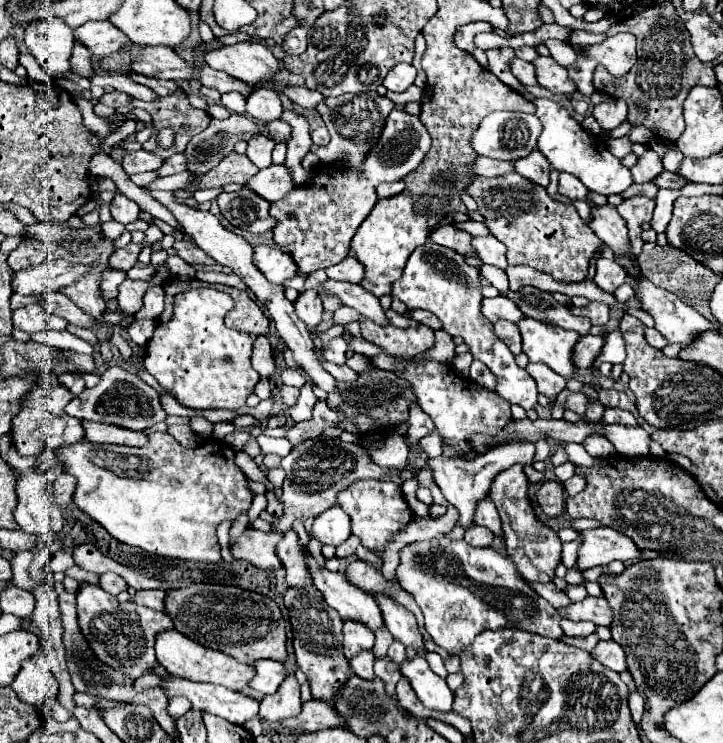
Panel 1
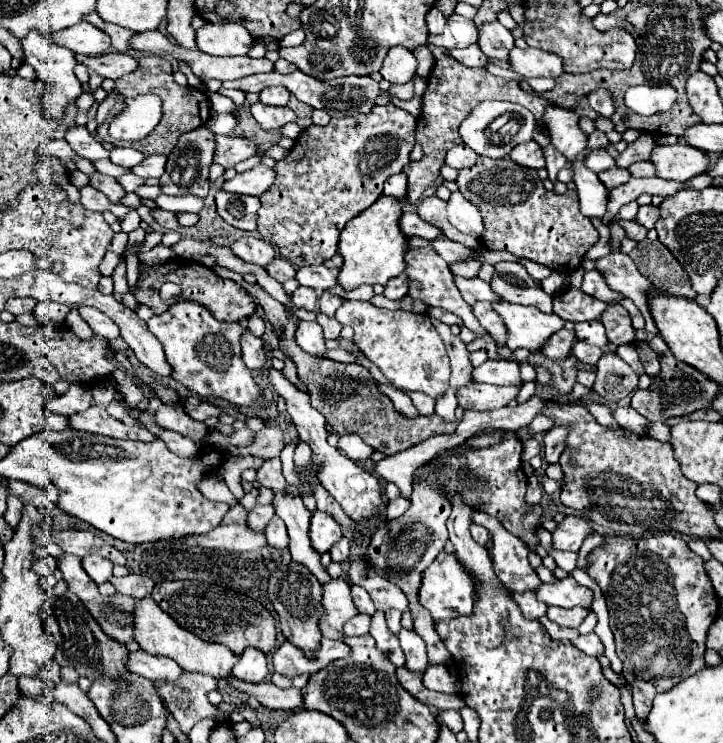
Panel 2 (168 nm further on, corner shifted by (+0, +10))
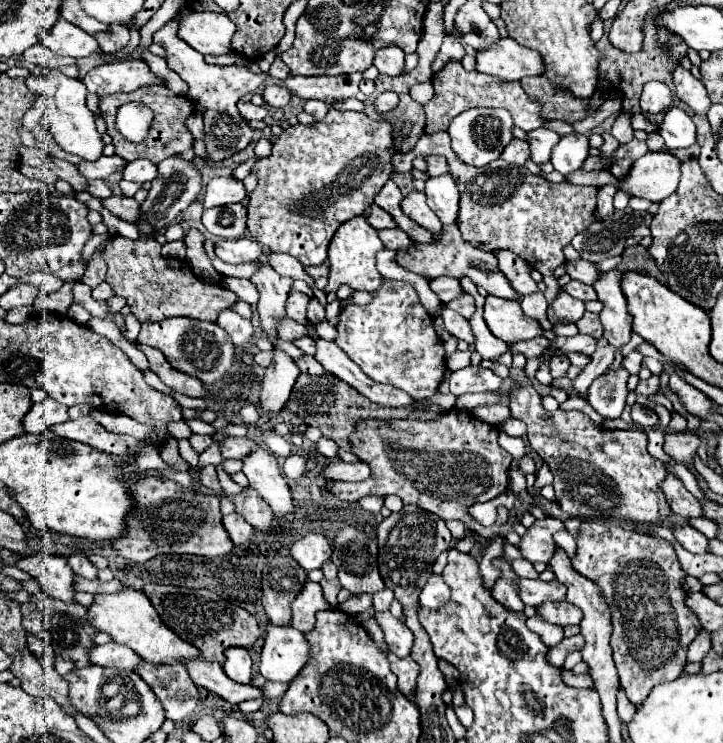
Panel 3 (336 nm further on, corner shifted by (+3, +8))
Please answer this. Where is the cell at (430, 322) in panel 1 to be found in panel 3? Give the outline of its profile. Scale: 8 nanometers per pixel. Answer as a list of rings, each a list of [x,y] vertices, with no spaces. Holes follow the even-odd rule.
[[[445,308],[441,318],[443,318],[445,328],[447,328],[449,334],[457,336],[459,340],[465,340],[467,344],[473,344],[473,342],[475,342],[475,340],[473,340],[473,332],[471,332],[471,328],[469,328],[469,322],[467,322],[465,318],[461,318],[461,314],[457,314],[455,310]]]

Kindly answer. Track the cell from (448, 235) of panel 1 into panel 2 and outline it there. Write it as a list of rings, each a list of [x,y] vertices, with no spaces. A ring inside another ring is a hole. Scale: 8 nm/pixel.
[[[404,206],[404,216],[402,216],[402,228],[404,232],[408,232],[408,236],[420,236],[426,240],[436,240],[442,238],[442,230],[426,220],[422,220],[416,212],[416,206]]]

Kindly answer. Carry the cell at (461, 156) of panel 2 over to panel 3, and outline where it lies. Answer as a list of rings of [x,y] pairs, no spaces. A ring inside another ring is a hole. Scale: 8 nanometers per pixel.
[[[427,156],[425,158],[427,162],[427,176],[441,176],[443,172],[449,172],[449,166],[447,166],[447,160],[443,156]]]

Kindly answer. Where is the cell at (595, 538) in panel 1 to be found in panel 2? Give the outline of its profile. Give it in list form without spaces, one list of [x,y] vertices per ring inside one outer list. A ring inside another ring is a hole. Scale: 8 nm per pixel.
[[[566,516],[566,520],[562,524],[558,524],[558,528],[552,532],[552,542],[554,542],[554,548],[558,548],[558,550],[578,552],[580,546],[584,544],[586,536],[590,536],[592,532],[594,532],[594,528],[586,518]]]

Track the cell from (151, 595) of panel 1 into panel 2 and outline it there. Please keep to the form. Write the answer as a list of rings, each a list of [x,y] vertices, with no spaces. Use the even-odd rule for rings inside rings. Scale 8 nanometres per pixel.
[[[130,574],[130,576],[124,576],[124,578],[110,578],[110,582],[116,586],[116,590],[120,594],[128,594],[128,596],[134,596],[138,600],[150,596],[154,586],[156,586],[152,578],[138,576],[138,574]]]

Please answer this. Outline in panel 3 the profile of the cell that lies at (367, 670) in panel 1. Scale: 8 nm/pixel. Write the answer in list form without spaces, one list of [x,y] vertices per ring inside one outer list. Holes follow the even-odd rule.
[[[267,622],[265,644],[261,650],[259,672],[271,682],[291,682],[309,660],[305,636],[293,626],[275,626]]]

